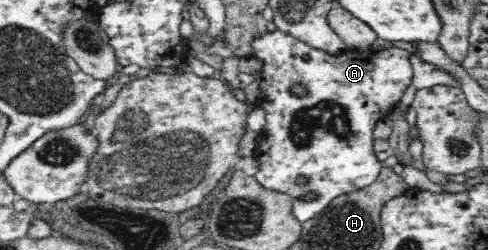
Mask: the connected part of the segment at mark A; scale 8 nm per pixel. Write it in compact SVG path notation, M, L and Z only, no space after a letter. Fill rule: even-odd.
M277 29L273 33L266 31L259 37L256 37L251 43L251 55L260 58L263 62L263 66L258 74L260 95L257 104L265 111L266 126L258 133L257 152L253 154L260 163L260 170L258 170L258 173L254 177L260 186L265 188L265 190L280 191L290 195L293 199L292 212L294 216L301 223L305 223L310 218L314 218L318 212L322 212L331 203L332 199L336 199L337 196L345 195L352 191L360 191L361 188L372 184L378 179L380 172L383 170L383 164L376 157L376 151L373 148L375 141L373 132L378 122L389 118L390 114L394 112L394 108L400 104L402 95L406 92L408 86L413 84L413 68L412 63L410 63L410 56L413 56L413 53L410 53L406 49L389 46L380 42L375 46L366 48L346 48L346 51L340 52L338 55L330 55L322 50L310 48L304 41L298 40L297 37L290 35L290 33L284 33L281 29ZM294 86L302 86L304 94L296 94ZM299 176L308 177L310 180L309 185L296 185L296 179Z

